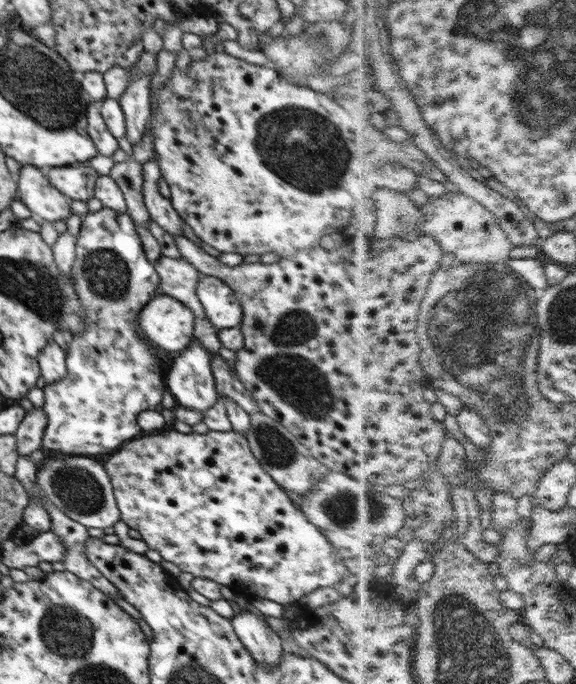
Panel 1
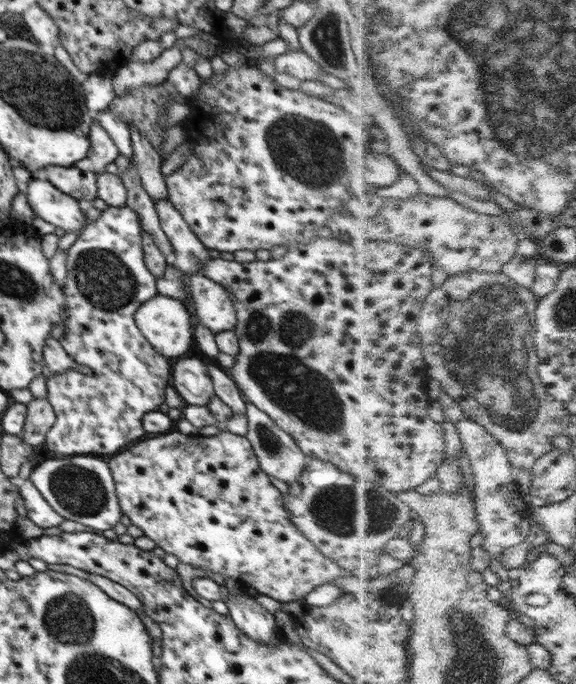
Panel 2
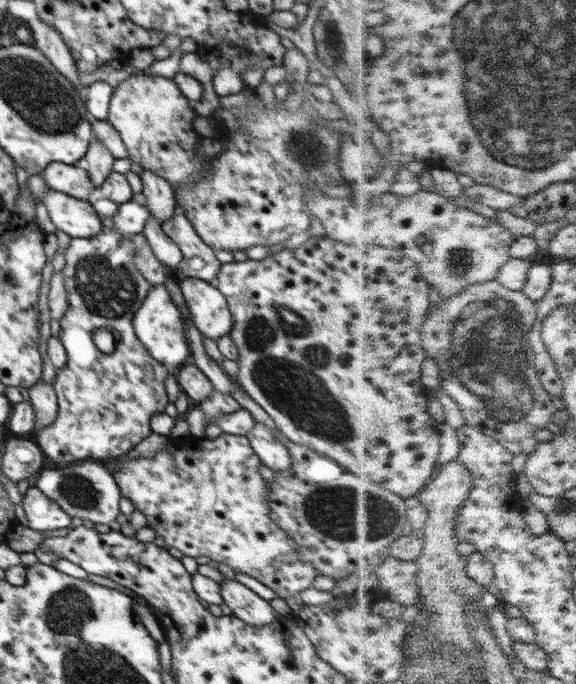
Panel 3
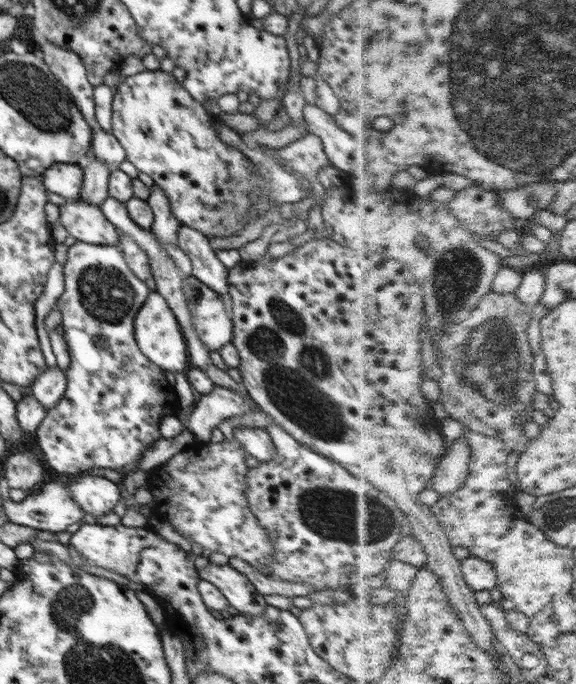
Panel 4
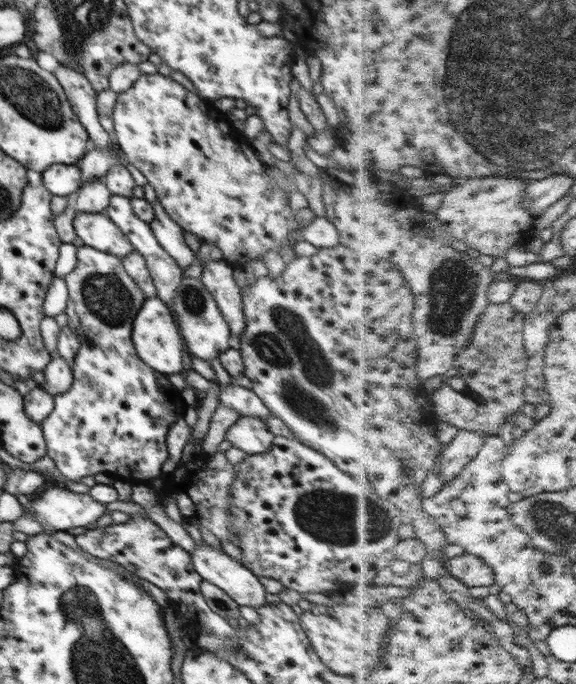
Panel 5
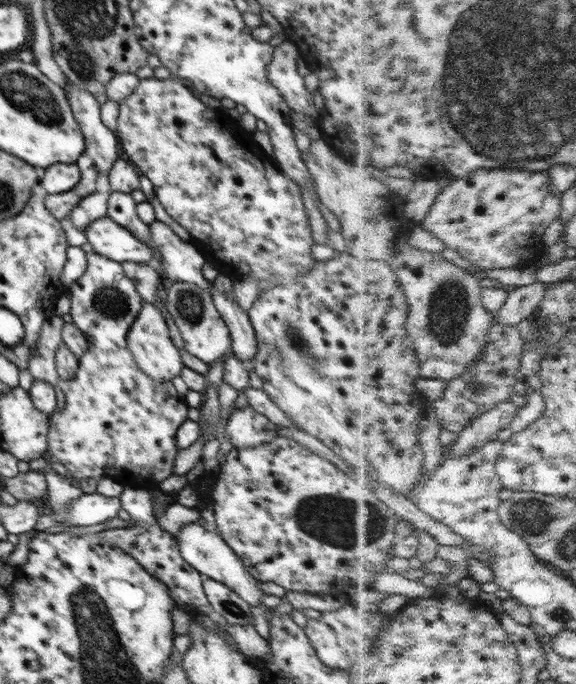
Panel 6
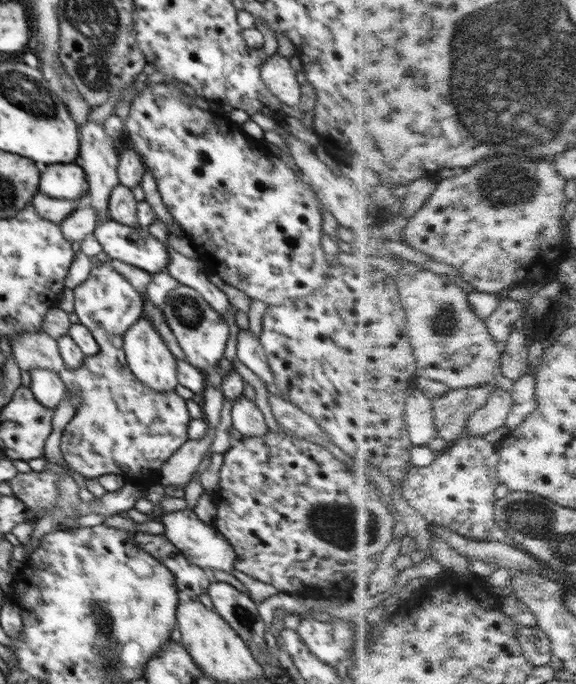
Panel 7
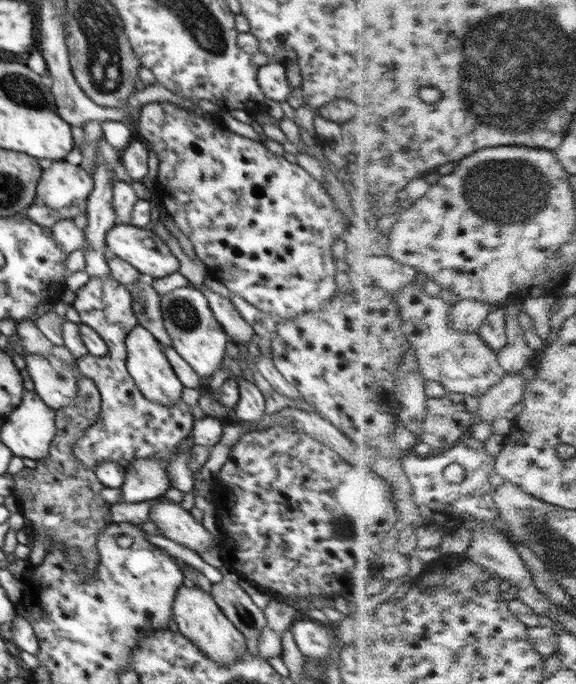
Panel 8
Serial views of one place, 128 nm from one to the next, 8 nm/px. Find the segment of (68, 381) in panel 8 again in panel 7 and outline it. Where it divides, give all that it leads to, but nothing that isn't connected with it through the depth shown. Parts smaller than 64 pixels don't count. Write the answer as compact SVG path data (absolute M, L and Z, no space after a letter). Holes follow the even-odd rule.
M31 367L28 371L31 378L29 389L45 407L54 409L68 394L64 381L56 371L36 367Z

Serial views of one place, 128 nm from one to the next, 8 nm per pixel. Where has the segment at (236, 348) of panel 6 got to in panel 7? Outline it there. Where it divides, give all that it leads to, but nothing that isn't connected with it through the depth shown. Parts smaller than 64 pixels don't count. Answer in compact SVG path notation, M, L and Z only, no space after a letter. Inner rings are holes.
M240 329L236 348L237 359L244 366L250 368L263 382L269 382L270 384L275 382L275 376L268 363L264 347L250 329L246 331Z

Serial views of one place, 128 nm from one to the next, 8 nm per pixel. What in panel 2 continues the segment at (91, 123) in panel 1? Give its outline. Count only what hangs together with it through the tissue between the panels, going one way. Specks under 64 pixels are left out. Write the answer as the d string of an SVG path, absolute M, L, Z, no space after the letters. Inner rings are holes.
M92 115L92 125L89 129L90 152L88 160L91 160L94 172L106 172L106 165L114 162L118 158L119 151L108 133L98 124L95 116Z

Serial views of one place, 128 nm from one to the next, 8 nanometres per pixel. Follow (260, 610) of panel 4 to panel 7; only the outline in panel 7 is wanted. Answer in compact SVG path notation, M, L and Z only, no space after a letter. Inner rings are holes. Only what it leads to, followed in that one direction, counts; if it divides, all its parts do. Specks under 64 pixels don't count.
M181 510L170 513L164 513L161 516L161 523L164 525L163 536L173 545L180 554L184 556L191 564L198 566L202 570L212 569L216 574L222 577L225 573L229 576L235 576L236 571L236 554L225 539L225 536L218 531L213 525L202 522L194 510Z

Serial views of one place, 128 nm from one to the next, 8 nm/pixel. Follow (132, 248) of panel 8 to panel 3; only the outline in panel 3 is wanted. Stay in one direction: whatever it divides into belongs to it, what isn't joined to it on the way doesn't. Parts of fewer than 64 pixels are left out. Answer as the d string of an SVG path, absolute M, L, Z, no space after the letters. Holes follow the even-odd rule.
M51 188L44 198L39 198L48 210L54 227L71 238L90 238L100 234L104 227L92 205Z

